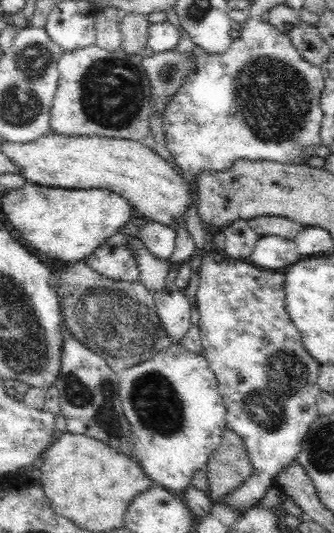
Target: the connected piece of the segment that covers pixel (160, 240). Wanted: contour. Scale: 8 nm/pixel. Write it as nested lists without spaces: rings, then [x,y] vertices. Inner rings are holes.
[[[145,220],[136,232],[150,252],[156,257],[168,259],[175,247],[176,232],[154,221]]]

